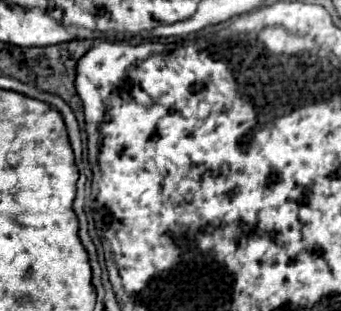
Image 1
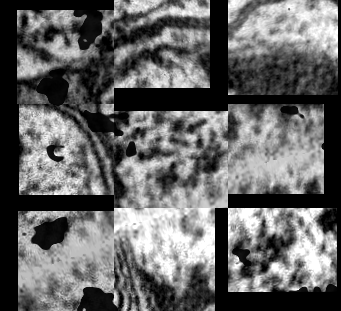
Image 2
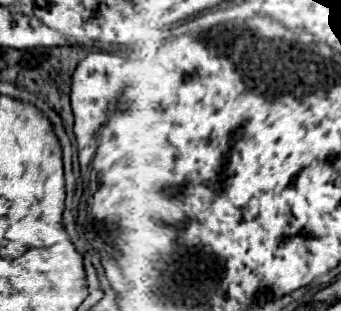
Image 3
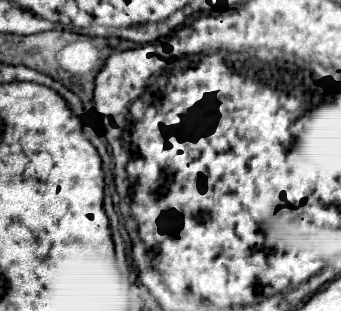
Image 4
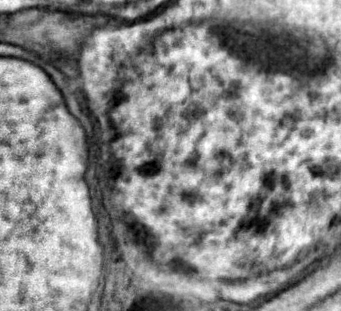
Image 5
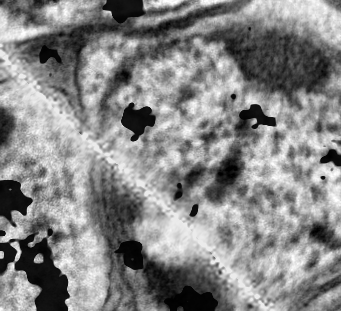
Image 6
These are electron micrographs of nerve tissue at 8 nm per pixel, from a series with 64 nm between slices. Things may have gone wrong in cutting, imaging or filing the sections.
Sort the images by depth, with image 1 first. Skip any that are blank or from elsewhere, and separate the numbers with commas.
1, 3, 6, 2, 5, 4

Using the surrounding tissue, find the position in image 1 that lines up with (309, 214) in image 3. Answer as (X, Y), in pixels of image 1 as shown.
(325, 232)

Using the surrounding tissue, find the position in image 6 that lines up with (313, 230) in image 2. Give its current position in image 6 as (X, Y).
(300, 234)

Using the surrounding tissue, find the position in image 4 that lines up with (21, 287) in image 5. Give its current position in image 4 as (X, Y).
(34, 306)

